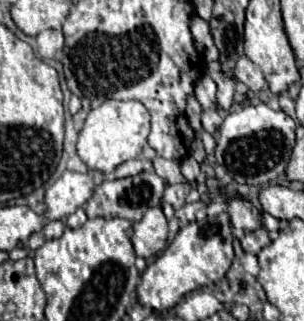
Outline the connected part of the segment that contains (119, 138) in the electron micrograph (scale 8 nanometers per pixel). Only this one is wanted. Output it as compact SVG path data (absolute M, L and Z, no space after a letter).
M105 100L99 108L93 108L79 132L77 154L87 164L89 170L113 172L119 164L133 160L141 154L147 144L151 130L151 116L147 108L137 100Z

